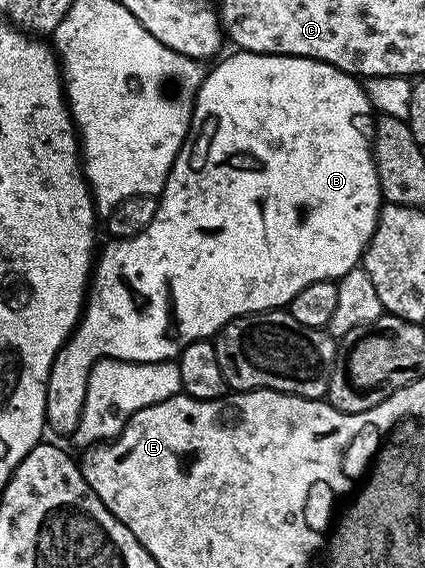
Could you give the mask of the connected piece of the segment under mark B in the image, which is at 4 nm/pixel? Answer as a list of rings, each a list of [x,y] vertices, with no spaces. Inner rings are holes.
[[[236,50],[235,55],[231,55],[228,59],[220,58],[212,71],[208,70],[203,77],[203,83],[199,87],[199,92],[195,98],[195,113],[191,116],[191,129],[187,133],[187,139],[183,142],[183,147],[179,151],[179,156],[175,158],[175,165],[172,167],[169,177],[163,186],[162,195],[158,196],[159,208],[157,209],[157,217],[153,217],[153,221],[149,221],[149,225],[141,233],[137,233],[128,239],[111,239],[108,247],[98,252],[97,258],[93,263],[93,278],[89,283],[89,294],[85,300],[85,310],[79,320],[79,326],[75,328],[70,339],[64,343],[63,348],[57,353],[57,357],[53,361],[53,365],[49,369],[49,377],[47,378],[47,400],[45,401],[45,413],[47,414],[46,430],[48,432],[56,431],[59,435],[74,436],[79,418],[83,412],[85,405],[85,393],[87,392],[87,378],[91,372],[91,367],[100,359],[120,359],[126,363],[166,363],[178,357],[190,343],[196,343],[202,339],[211,339],[219,334],[219,330],[229,321],[233,321],[242,315],[256,315],[258,311],[274,311],[276,309],[286,308],[293,301],[293,297],[297,297],[297,293],[301,293],[301,289],[305,289],[305,285],[313,285],[313,281],[325,281],[333,279],[338,281],[345,273],[349,273],[352,269],[360,266],[363,252],[367,249],[367,242],[373,237],[375,226],[379,224],[379,208],[381,206],[381,192],[379,189],[379,178],[377,177],[377,169],[375,168],[375,156],[373,154],[373,143],[359,126],[363,123],[363,118],[367,114],[372,114],[373,108],[369,97],[366,96],[364,84],[360,82],[356,76],[345,73],[341,69],[337,69],[333,65],[323,63],[319,59],[302,59],[296,55],[262,55],[261,53],[253,53],[252,51]]]

